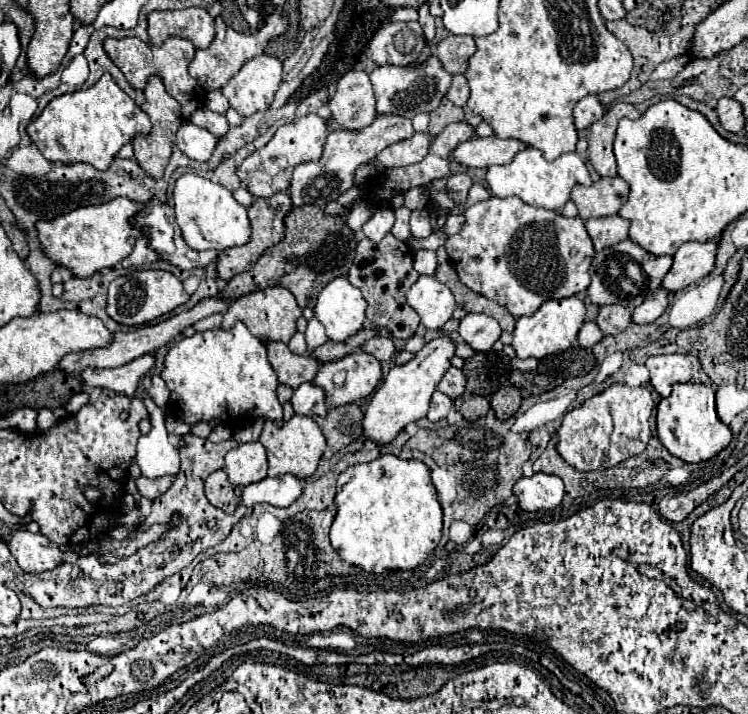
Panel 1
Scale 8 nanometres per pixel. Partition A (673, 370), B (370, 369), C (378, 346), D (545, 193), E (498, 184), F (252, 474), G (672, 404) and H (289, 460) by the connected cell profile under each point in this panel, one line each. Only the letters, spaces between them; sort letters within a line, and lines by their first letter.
A
B
C
D E
F
G
H

